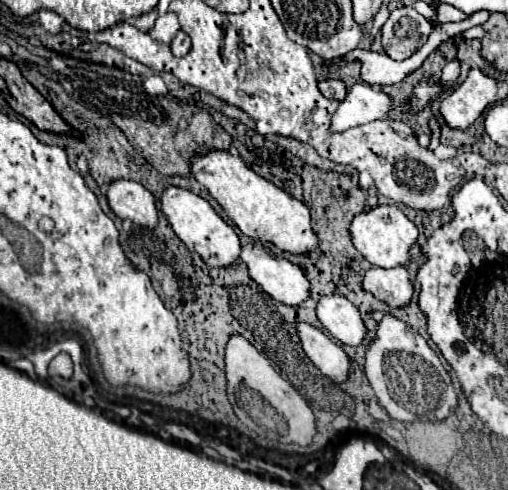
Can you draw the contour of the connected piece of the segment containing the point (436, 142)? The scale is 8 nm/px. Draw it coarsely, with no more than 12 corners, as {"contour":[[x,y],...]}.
{"contour":[[435,116],[429,121],[431,143],[429,150],[440,145],[440,124]]}

